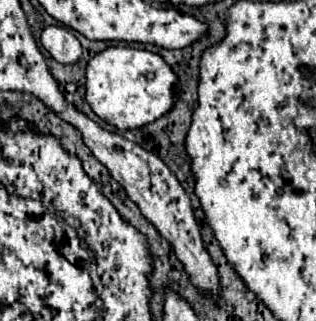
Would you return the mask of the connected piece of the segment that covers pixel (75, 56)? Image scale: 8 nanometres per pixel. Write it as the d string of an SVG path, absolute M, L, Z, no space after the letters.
M47 26L41 34L41 44L61 64L75 64L83 52L75 34L61 26Z

